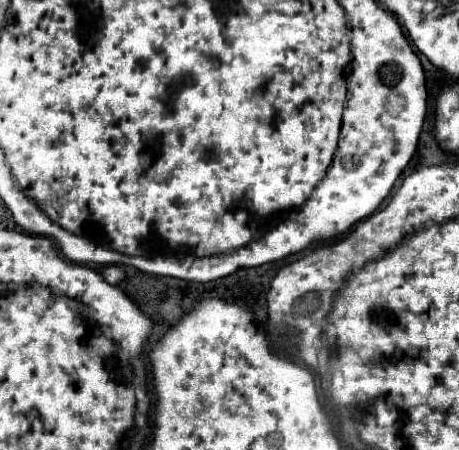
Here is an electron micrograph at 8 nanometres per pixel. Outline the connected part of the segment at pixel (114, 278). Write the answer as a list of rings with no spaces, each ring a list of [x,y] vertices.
[[[106,266],[102,270],[102,278],[108,282],[108,284],[118,284],[122,278],[124,278],[124,270],[120,266]]]

